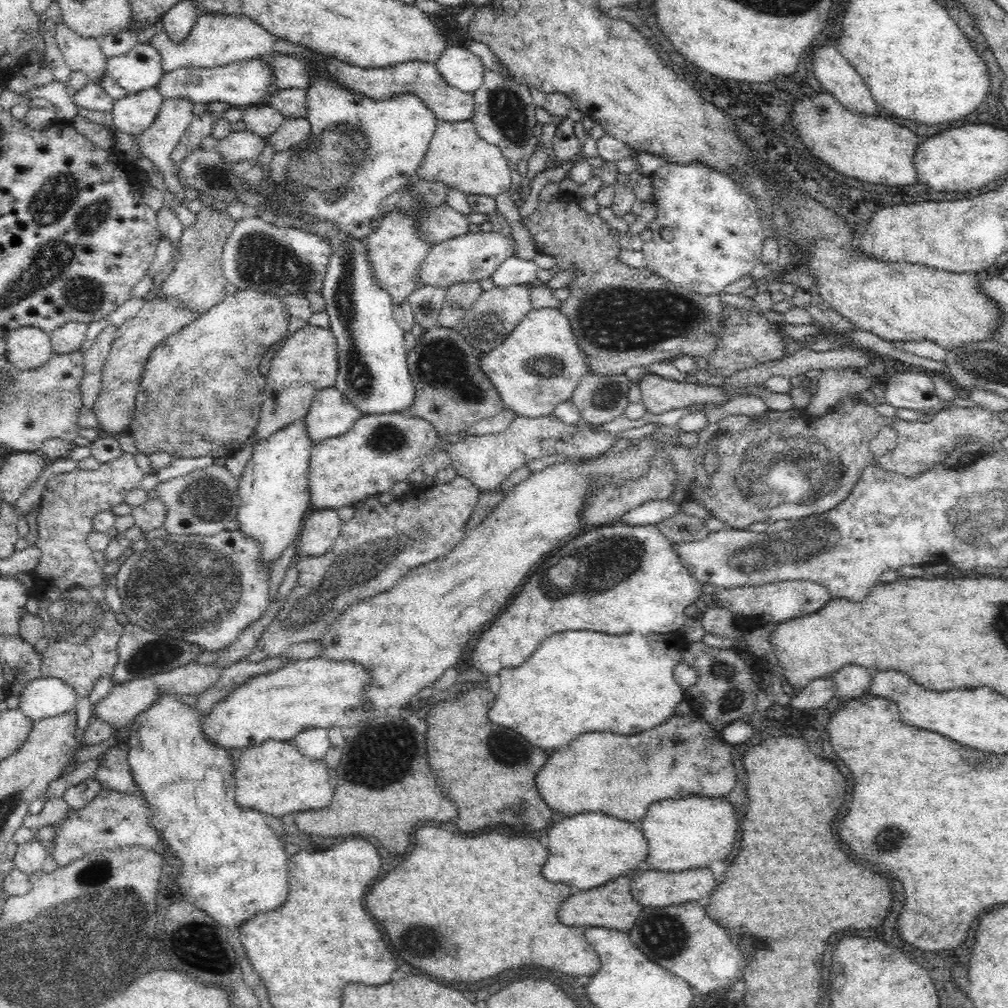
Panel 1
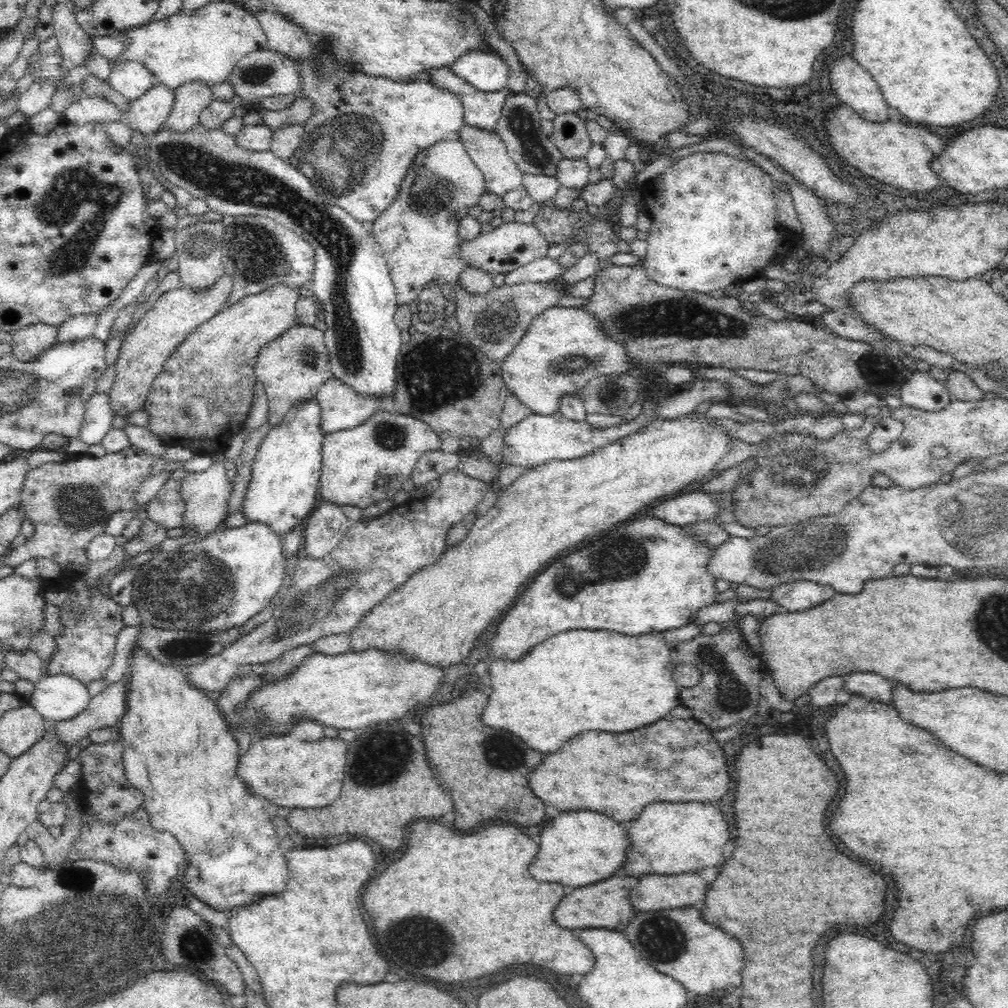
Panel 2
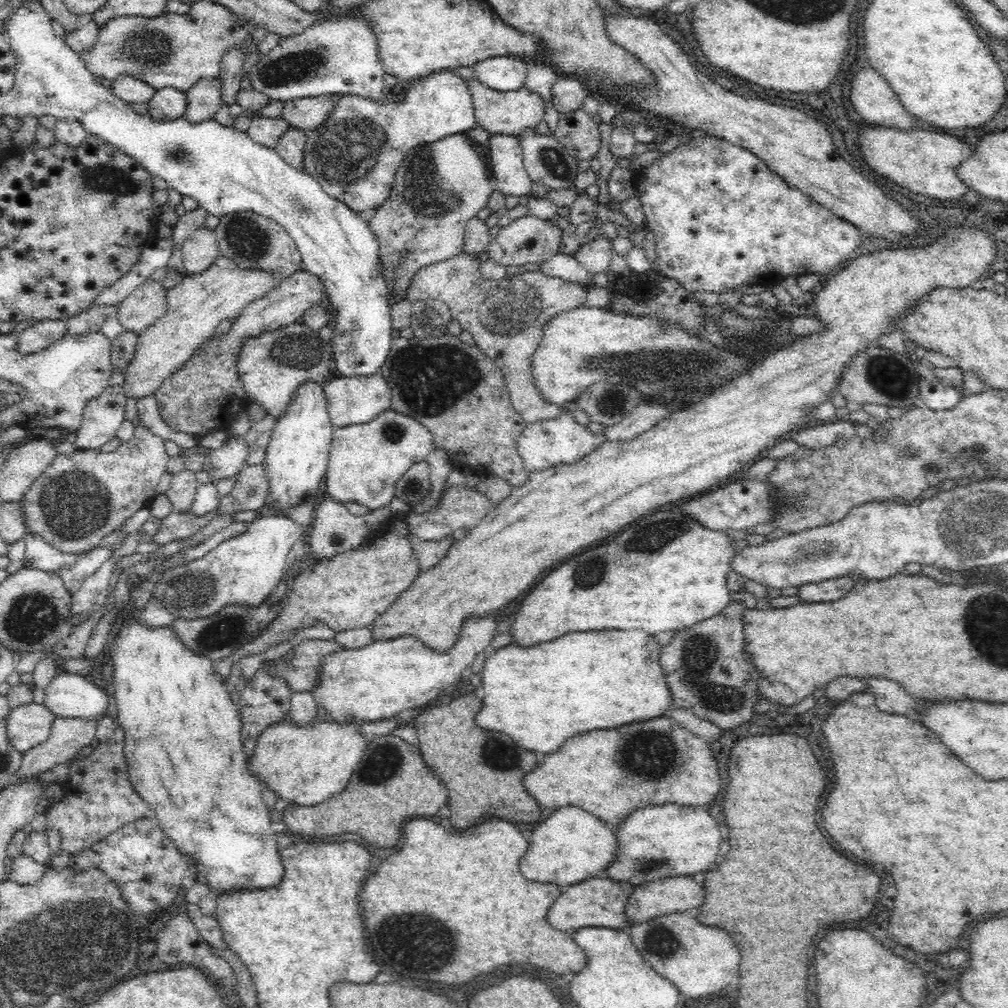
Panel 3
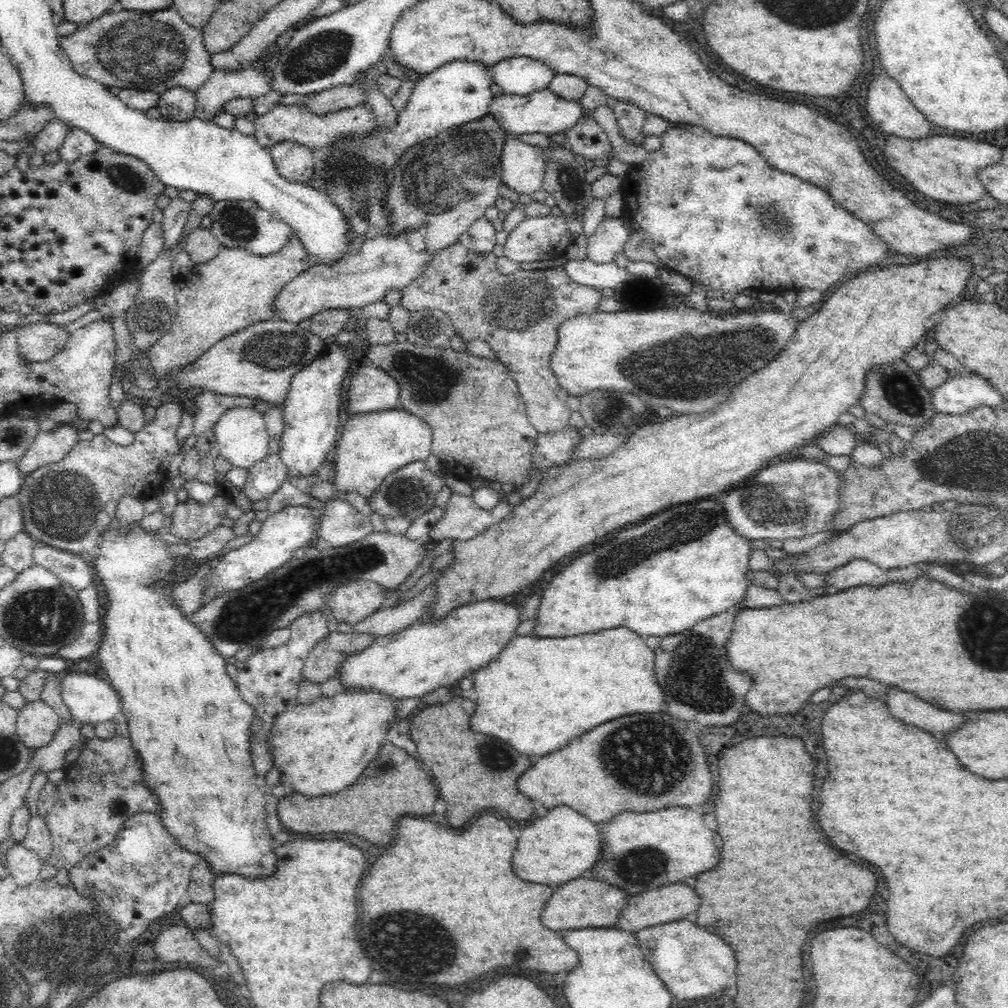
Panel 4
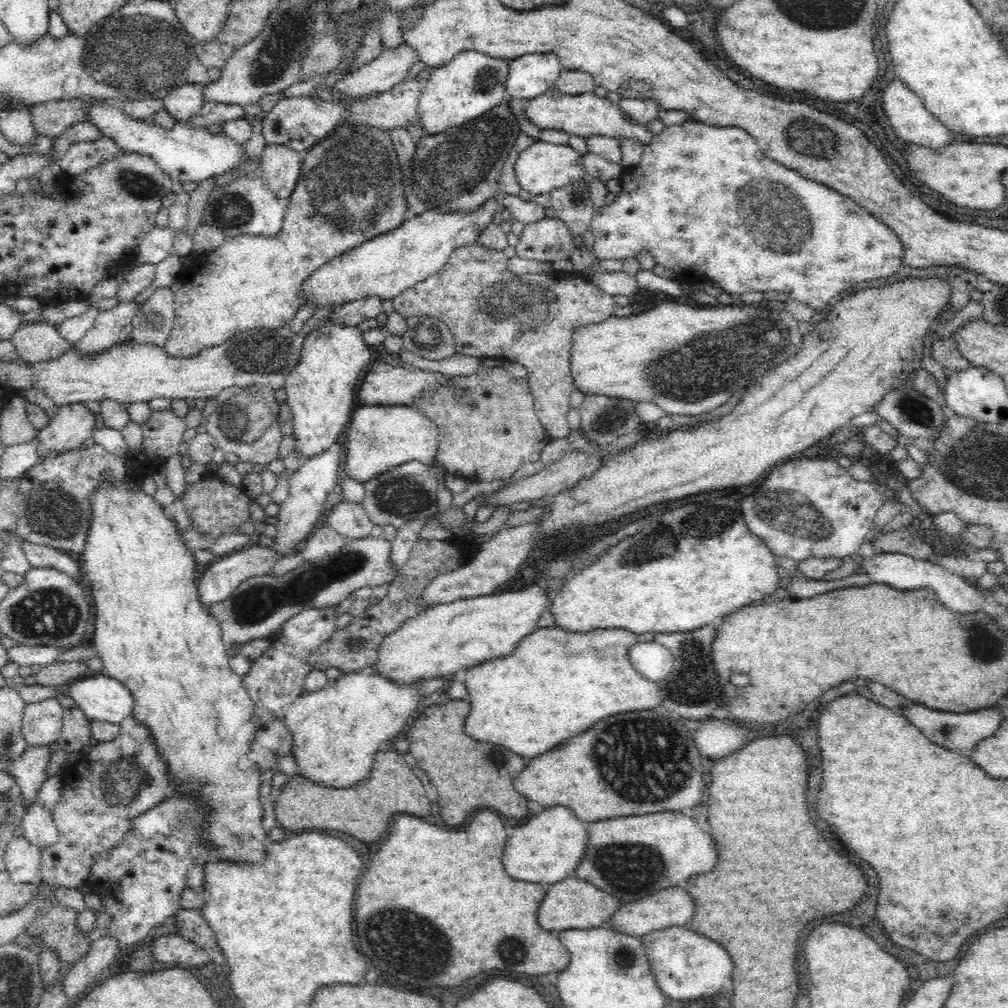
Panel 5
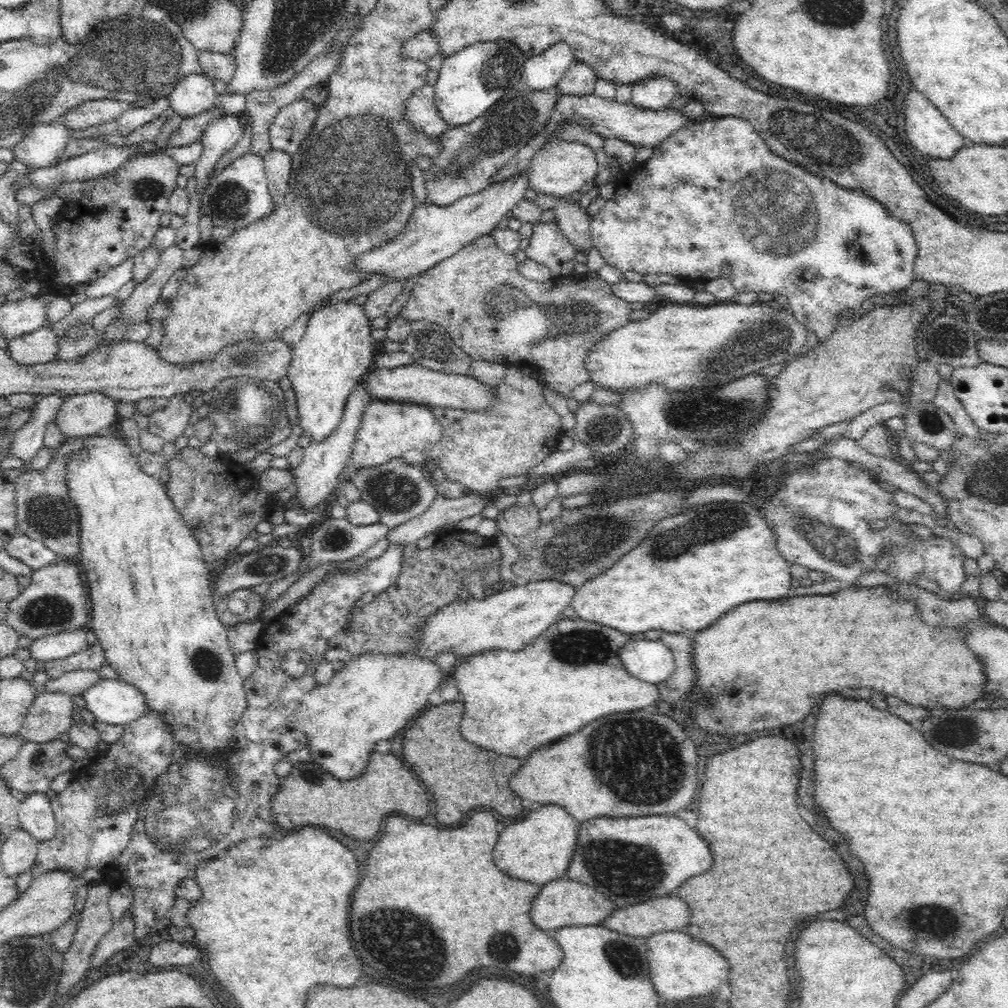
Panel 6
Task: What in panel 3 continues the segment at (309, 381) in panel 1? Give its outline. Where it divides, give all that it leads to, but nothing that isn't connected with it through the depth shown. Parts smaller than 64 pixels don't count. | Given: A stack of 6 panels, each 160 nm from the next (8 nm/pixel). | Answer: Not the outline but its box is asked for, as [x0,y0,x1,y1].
[236,322,333,419]

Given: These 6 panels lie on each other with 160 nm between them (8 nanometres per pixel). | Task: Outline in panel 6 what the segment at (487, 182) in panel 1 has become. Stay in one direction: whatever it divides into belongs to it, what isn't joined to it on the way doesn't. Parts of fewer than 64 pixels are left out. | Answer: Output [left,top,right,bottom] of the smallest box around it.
[529,140,598,198]

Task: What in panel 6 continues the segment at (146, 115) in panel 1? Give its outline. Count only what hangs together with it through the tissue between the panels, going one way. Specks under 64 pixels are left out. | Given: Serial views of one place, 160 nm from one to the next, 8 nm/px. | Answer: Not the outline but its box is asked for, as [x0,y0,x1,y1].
[166,72,217,117]

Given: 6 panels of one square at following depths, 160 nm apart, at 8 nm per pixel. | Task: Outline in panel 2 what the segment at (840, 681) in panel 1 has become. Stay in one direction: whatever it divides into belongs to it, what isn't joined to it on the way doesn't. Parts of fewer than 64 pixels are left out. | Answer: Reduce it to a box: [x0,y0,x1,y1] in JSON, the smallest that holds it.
[844,672,896,706]

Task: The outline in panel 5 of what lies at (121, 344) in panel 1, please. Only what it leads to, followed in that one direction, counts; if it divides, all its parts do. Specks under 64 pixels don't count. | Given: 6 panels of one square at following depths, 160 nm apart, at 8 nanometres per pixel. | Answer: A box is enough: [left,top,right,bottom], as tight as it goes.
[163,121,411,358]

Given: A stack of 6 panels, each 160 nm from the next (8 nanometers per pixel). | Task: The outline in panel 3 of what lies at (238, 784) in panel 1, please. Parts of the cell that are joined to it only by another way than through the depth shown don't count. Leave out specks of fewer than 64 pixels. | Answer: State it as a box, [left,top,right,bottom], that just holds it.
[247,718,369,806]

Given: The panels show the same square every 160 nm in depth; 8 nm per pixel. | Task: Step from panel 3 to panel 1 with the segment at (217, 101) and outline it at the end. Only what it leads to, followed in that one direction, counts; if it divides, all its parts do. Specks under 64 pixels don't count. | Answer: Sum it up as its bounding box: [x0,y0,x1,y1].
[136,98,194,205]

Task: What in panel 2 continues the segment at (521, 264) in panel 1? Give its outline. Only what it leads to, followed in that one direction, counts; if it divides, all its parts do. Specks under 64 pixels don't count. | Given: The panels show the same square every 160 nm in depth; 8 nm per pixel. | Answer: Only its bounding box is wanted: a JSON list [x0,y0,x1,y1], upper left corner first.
[505,257,566,284]

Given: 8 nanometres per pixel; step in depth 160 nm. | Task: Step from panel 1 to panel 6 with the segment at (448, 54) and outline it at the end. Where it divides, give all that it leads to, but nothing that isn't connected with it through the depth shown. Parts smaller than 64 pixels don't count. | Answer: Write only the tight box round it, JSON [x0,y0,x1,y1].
[518,41,575,91]

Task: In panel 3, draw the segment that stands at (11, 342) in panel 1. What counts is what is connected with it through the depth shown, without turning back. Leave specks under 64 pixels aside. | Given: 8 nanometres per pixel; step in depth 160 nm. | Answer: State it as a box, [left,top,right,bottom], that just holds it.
[16,320,67,355]

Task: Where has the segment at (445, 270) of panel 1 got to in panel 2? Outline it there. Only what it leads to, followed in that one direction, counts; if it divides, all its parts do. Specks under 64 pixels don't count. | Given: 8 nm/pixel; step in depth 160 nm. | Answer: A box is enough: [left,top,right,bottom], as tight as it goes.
[459,220,550,275]

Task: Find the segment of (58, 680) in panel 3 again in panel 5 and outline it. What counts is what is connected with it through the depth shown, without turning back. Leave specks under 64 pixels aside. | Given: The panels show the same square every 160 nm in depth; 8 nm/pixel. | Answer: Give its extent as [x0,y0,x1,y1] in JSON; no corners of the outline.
[66,673,134,724]

